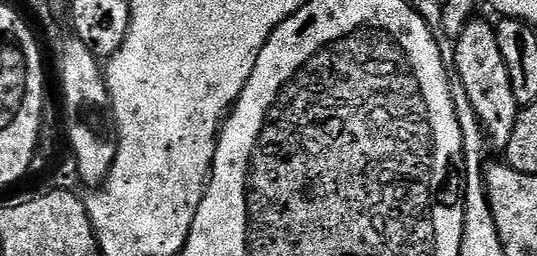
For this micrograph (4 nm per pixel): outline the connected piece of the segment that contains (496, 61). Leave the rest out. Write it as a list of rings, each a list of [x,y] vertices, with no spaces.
[[[480,18],[469,19],[455,36],[454,75],[466,89],[470,105],[474,105],[474,113],[484,129],[487,142],[491,146],[493,143],[496,149],[502,149],[510,141],[510,133],[514,133],[514,121],[521,104],[514,97],[514,89],[510,89],[510,73],[506,69],[506,61],[502,61],[502,49],[498,49],[496,28]]]

